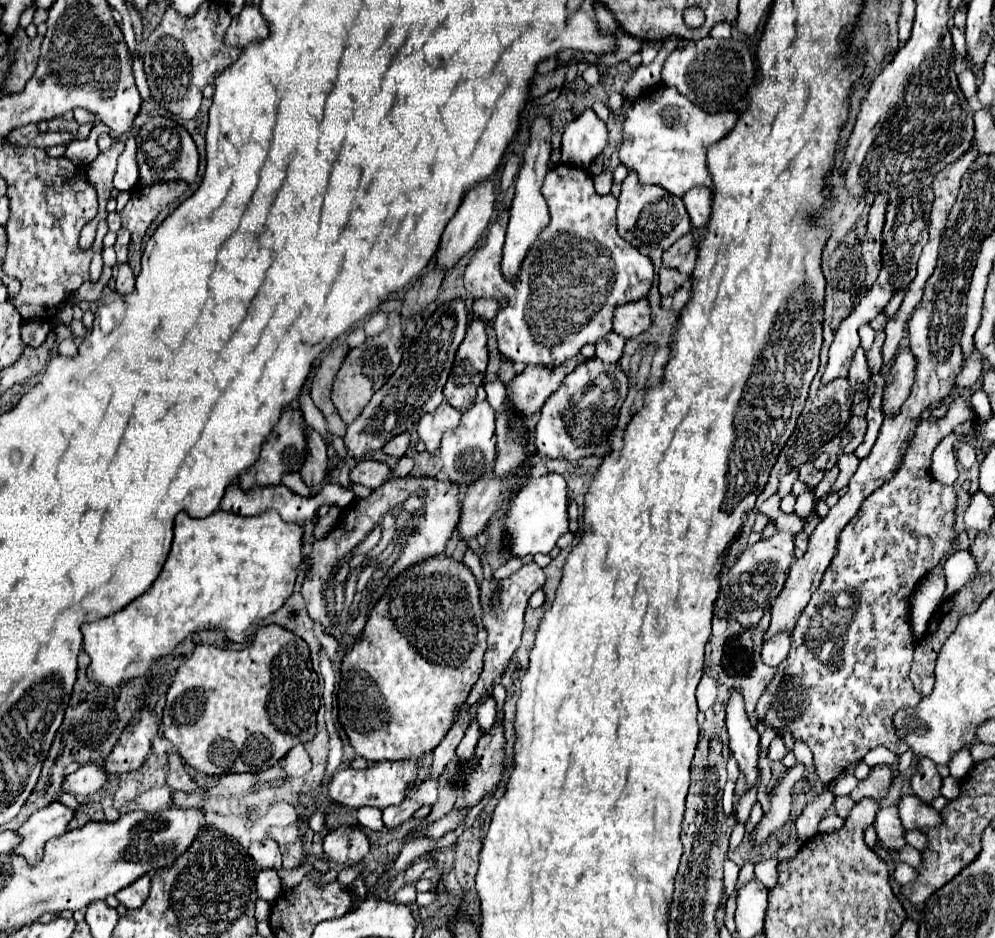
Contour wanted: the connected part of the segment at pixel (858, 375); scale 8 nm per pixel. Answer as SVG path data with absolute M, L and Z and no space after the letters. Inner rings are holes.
M859 347L855 351L848 373L848 380L855 391L865 392L872 374L869 370L865 351Z

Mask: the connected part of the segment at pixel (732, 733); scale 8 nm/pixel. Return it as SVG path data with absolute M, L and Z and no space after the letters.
M731 688L731 696L727 702L727 732L729 732L729 748L733 750L739 768L747 774L749 786L757 782L757 746L759 732L747 716L745 700L739 688Z

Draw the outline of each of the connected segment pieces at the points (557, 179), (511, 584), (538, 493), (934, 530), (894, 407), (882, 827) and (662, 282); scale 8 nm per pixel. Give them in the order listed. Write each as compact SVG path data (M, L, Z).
M555 166L547 172L543 182L543 196L549 204L551 222L541 232L537 242L533 244L527 260L523 262L519 280L509 284L501 274L501 250L505 242L507 228L507 212L499 216L499 220L491 226L487 242L477 248L475 256L465 268L465 288L469 294L491 294L497 302L503 298L507 306L495 318L497 344L501 354L507 360L525 362L525 364L561 364L579 354L579 350L593 340L601 340L611 332L613 312L617 306L647 298L653 286L653 262L649 256L639 254L627 240L623 240L615 228L615 212L617 198L601 196L595 192L593 178L587 170L573 166Z
M535 562L525 564L519 572L515 572L513 576L509 576L507 580L491 580L491 582L483 582L481 584L481 604L483 604L483 624L487 628L487 652L485 652L485 668L483 674L479 676L479 680L475 682L469 698L465 704L475 704L479 702L483 696L491 694L491 686L497 684L501 680L503 670L507 668L513 652L519 648L521 644L521 632L523 632L523 612L527 608L527 602L531 598L531 594L539 588L543 588L545 584L545 572L541 566L537 566Z
M549 472L539 478L531 478L519 494L513 498L505 520L505 532L509 536L509 550L515 556L525 554L549 554L557 540L569 532L569 490L561 474Z
M957 398L945 418L929 418L917 424L915 436L909 442L895 476L877 488L877 492L863 502L855 520L843 528L831 566L793 630L791 652L785 666L779 664L775 678L757 704L759 720L773 724L781 734L787 730L793 732L795 738L803 740L811 748L813 764L825 784L829 784L841 770L855 766L877 746L885 746L895 754L903 754L907 750L907 744L893 732L893 716L899 708L915 706L921 700L921 694L915 692L909 678L915 650L915 638L909 626L909 600L915 584L933 570L933 558L935 566L939 566L955 544L957 494L953 486L935 480L929 466L939 440L969 418L973 418L969 402Z
M901 348L893 366L891 374L887 374L885 394L883 394L883 414L895 414L903 400L911 392L911 384L915 380L915 356L911 356L911 348Z
M889 806L889 808L881 808L879 814L877 814L877 820L875 820L875 830L877 830L877 836L879 840L895 850L895 852L901 852L901 848L907 846L905 842L905 828L899 820L899 812L897 812L897 806Z
M661 268L659 270L659 292L661 296L673 294L689 276L683 276L677 268Z

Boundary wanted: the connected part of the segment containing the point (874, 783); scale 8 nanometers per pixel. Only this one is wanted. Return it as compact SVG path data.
M873 766L869 776L859 780L859 784L855 786L855 790L851 792L851 798L855 802L859 802L865 796L883 800L887 796L887 790L891 786L891 768L889 766Z

